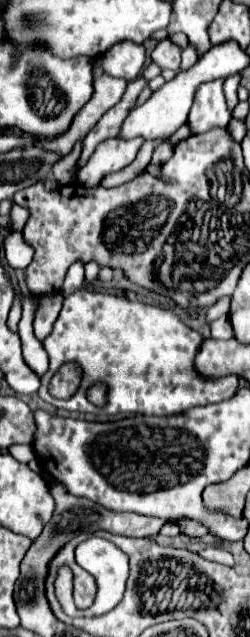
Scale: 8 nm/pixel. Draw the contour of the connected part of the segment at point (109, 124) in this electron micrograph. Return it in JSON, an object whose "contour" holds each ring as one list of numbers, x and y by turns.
{"contour":[[143,78,131,82,131,84,127,86,121,102,115,104,115,106,89,130,89,134,83,138,83,152,81,152,79,160,77,160,77,166,79,166,79,168,83,168,83,166,87,164,89,156,93,154,93,150,95,150,95,146,97,146,99,142,103,142,105,138,111,138,111,136,117,136,117,134,119,134,119,128,121,128,123,120,125,120,125,118,129,116,129,112,135,108,137,96,141,94,141,90,143,90,145,86,147,86,147,82,145,82]]}

